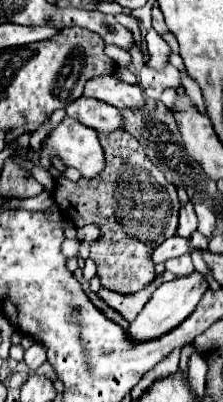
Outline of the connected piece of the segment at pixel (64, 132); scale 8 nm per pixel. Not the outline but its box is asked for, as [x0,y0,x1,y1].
[41,117,103,179]

